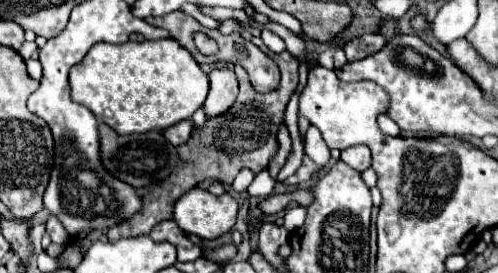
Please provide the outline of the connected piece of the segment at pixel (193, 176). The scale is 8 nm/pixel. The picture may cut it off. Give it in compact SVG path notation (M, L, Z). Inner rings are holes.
M233 19L221 21L219 31L225 33L225 35L227 33L239 33L243 39L251 41L263 53L267 53L281 69L279 87L275 91L269 91L269 93L253 91L253 85L249 83L247 71L241 65L235 65L235 75L239 79L239 95L237 95L237 101L233 103L233 107L229 111L213 117L213 119L207 119L201 129L195 125L191 139L185 145L177 147L177 153L179 153L179 159L181 159L177 163L177 167L171 171L171 175L165 181L161 181L159 185L153 185L149 189L149 193L141 197L143 207L141 207L141 211L137 211L137 215L131 215L125 223L119 223L117 227L109 229L109 233L107 233L109 241L117 241L117 239L127 237L127 235L147 235L157 223L161 223L165 219L171 219L175 201L181 195L185 195L187 191L191 191L193 187L197 187L199 183L203 183L205 179L215 179L215 181L221 181L223 185L231 185L235 175L243 167L251 169L253 173L259 173L259 171L269 167L271 157L277 153L277 149L279 149L277 133L279 133L279 127L283 125L285 107L287 107L287 101L289 101L291 93L295 91L295 87L299 83L299 73L297 73L299 71L299 59L293 57L289 51L283 51L279 55L271 53L265 47L265 43L261 41L261 37L249 35ZM139 213L141 213L141 217L139 217Z

